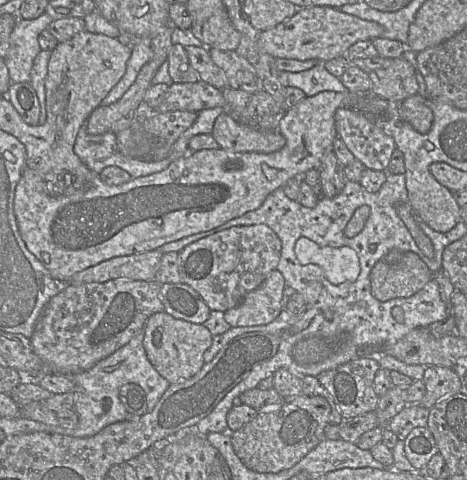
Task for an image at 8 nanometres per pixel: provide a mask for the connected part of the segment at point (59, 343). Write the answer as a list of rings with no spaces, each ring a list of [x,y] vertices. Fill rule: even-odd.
[[[110,280],[103,283],[61,285],[61,290],[49,300],[29,338],[33,350],[46,364],[46,370],[52,373],[72,375],[88,370],[127,344],[140,332],[150,316],[164,311],[161,287],[155,280]]]

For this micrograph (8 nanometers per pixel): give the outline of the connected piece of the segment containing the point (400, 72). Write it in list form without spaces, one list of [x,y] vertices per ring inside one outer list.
[[[403,57],[393,58],[393,63],[384,69],[369,73],[372,81],[371,91],[386,100],[401,103],[418,94],[415,68]]]

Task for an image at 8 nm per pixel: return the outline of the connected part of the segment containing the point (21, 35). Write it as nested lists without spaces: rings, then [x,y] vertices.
[[[46,12],[35,19],[17,17],[9,38],[9,50],[4,57],[12,83],[30,82],[33,61],[42,50],[38,42],[39,34],[52,22],[53,18]]]

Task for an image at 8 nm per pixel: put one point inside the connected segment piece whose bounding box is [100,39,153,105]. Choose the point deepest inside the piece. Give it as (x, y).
(141, 53)

